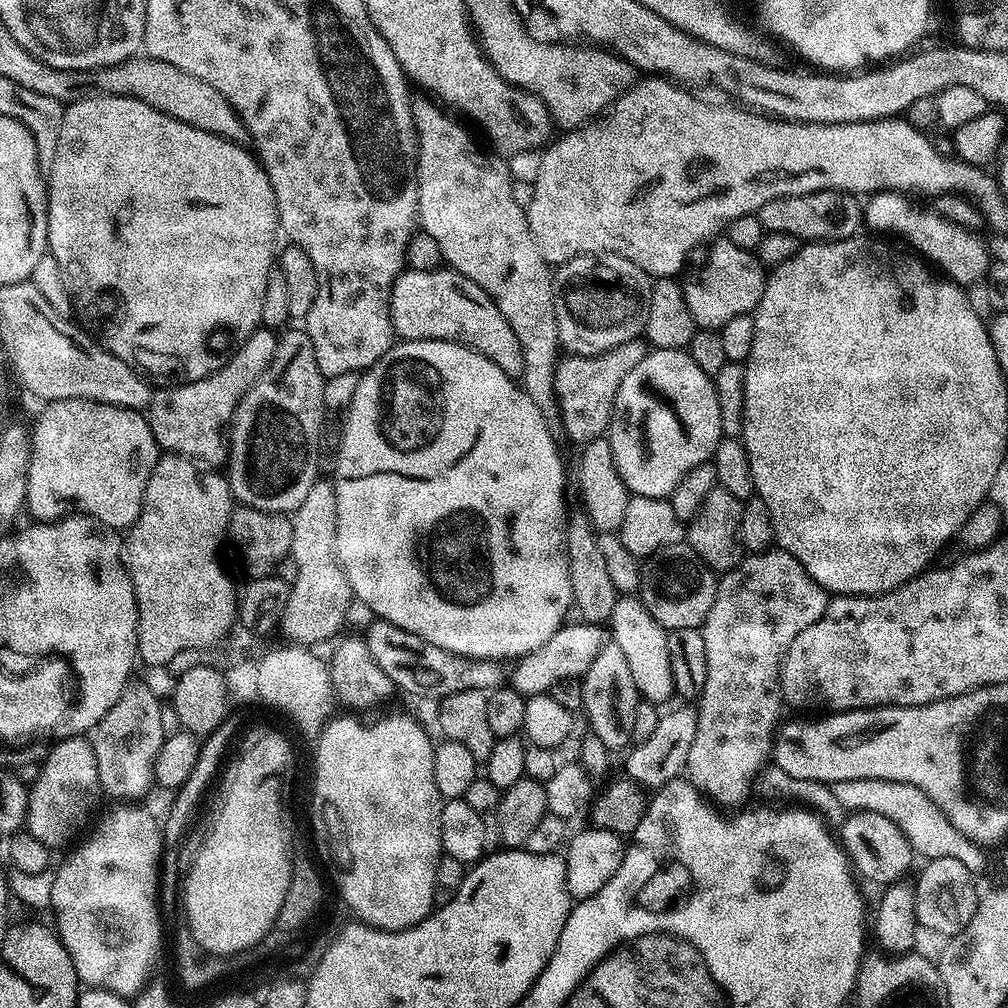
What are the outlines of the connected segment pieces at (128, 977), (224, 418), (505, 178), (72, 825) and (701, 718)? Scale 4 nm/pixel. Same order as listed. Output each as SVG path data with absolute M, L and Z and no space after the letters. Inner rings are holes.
M120 802L117 808L110 809L101 818L100 825L71 849L73 852L61 862L60 869L58 864L54 872L50 905L51 911L56 911L55 931L74 962L76 978L81 985L105 988L108 992L125 998L135 997L149 983L148 971L156 960L156 951L160 948L160 928L162 929L161 907L158 903L162 828L158 820L136 804L139 803Z
M261 326L256 331L247 333L245 340L248 341L217 372L212 372L201 380L192 380L189 384L176 384L173 388L157 387L152 393L152 401L148 403L146 415L150 430L161 449L168 454L187 456L189 460L195 460L204 466L223 465L228 459L226 429L232 423L234 410L241 398L248 393L251 384L263 374L266 366L270 366L270 358L274 358L277 339L277 333L273 329Z
M428 100L411 101L412 124L416 128L419 227L438 242L441 261L486 290L494 306L502 310L502 318L510 322L510 330L514 330L522 346L524 392L534 398L534 406L544 416L555 417L554 374L556 352L561 347L553 269L542 258L534 234L530 234L528 214L525 205L516 201L507 163L483 156L467 130Z
M78 735L55 741L42 763L40 777L30 788L26 831L53 850L59 850L63 844L71 845L81 835L80 827L87 822L99 796L102 796L102 777L98 774L98 758L94 758L91 739Z
M779 546L773 547L766 552L745 555L737 568L731 568L729 572L723 573L723 575L719 577L716 586L714 606L710 606L710 614L706 614L702 625L704 641L706 642L706 687L704 688L703 694L700 696L698 707L696 708L694 746L690 746L690 758L688 759L686 769L687 779L691 780L694 787L707 794L719 805L741 805L738 803L747 798L748 791L752 788L752 779L755 778L764 763L769 763L774 737L778 731L778 725L782 720L782 717L780 717L780 708L782 709L780 663L784 661L784 655L788 652L790 642L794 642L794 638L798 638L798 634L802 630L806 630L806 626L818 622L818 618L822 618L822 614L826 610L829 599L829 593L825 592L822 586L818 586L818 582L814 582L814 578L810 578L810 574L806 574L802 562L798 562L798 558L794 558L789 552L784 551L784 549Z

